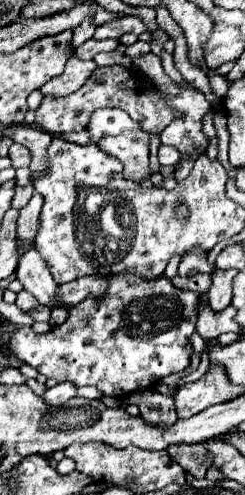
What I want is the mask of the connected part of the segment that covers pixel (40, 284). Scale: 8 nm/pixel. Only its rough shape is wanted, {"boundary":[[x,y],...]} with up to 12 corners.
{"boundary":[[25,245],[17,279],[41,305],[63,307],[45,261]]}

